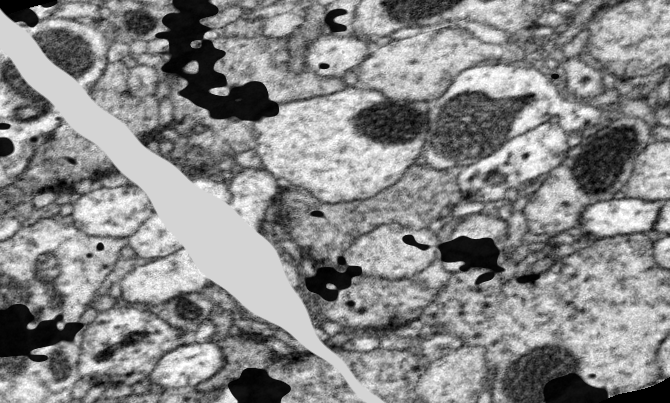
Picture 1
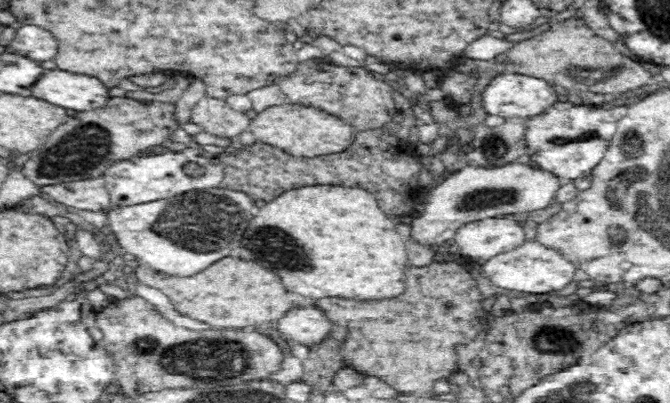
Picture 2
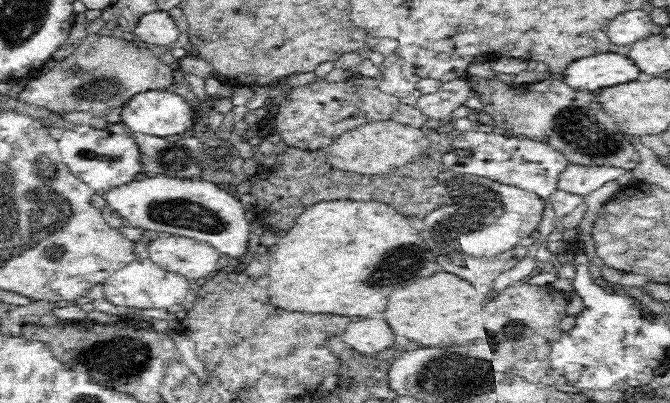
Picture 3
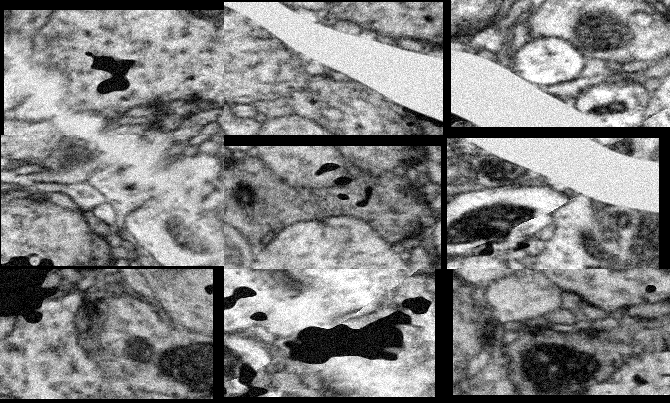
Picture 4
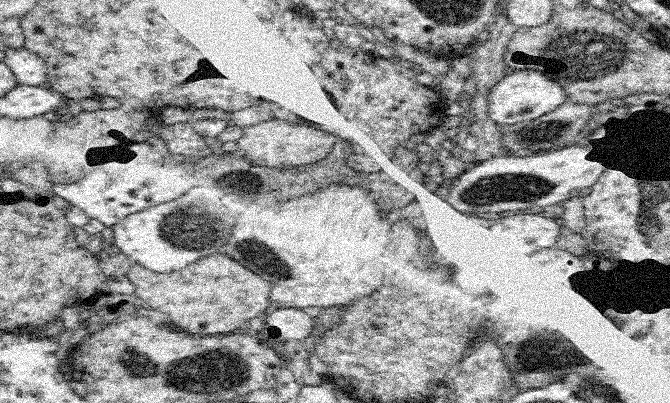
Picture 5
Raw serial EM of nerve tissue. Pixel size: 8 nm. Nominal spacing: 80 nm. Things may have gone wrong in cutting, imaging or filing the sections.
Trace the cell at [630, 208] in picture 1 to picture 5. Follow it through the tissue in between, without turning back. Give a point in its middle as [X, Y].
[22, 103]

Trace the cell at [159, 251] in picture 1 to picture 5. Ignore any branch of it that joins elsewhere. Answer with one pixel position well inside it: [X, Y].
[515, 236]

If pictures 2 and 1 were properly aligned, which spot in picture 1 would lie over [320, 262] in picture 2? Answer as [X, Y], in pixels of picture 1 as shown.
[343, 125]

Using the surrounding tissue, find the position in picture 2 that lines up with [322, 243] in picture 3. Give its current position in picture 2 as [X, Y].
[352, 226]

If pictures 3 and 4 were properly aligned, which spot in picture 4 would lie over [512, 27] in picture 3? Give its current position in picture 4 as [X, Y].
[168, 69]

